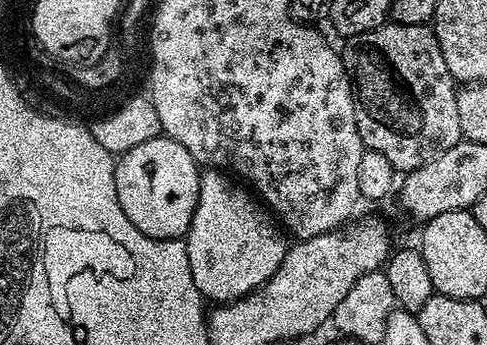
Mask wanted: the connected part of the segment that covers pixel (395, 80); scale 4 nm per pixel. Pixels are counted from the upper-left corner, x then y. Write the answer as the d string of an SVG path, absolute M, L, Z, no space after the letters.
M388 21L383 26L350 36L341 47L343 64L351 78L355 93L357 133L364 148L383 154L395 166L396 172L406 173L436 159L445 149L453 149L463 139L461 121L457 121L457 84L441 57L441 45L434 30L426 23L405 25Z

